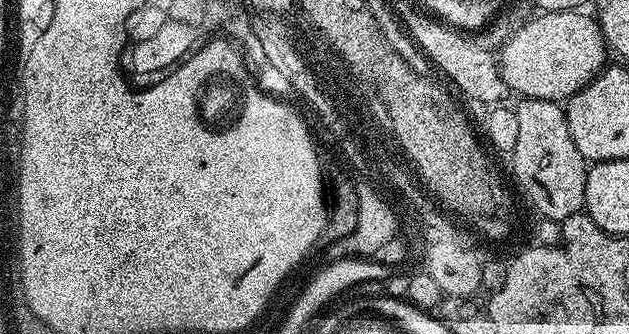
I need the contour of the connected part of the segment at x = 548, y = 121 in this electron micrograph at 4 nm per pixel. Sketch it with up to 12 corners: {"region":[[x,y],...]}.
{"region":[[521,98],[513,178],[542,219],[582,213],[562,103]]}

